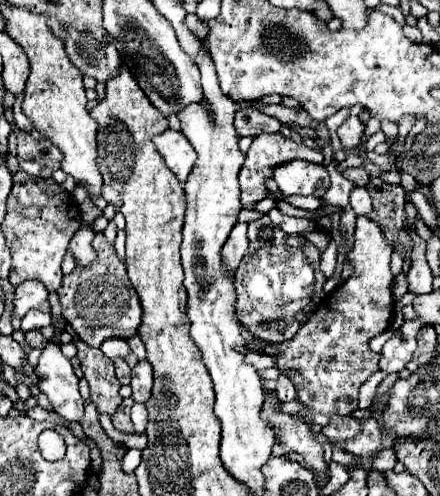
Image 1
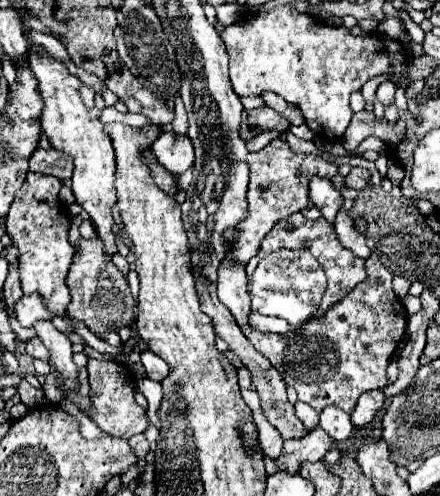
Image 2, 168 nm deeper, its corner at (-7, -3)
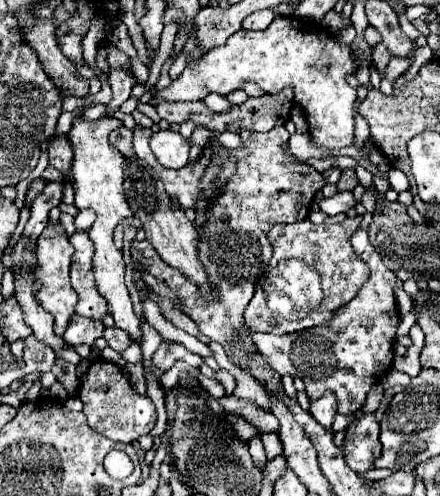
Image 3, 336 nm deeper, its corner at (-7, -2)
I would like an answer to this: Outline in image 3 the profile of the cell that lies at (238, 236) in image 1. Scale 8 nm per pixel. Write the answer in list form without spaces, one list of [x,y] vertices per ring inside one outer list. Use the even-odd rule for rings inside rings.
[[[357,229],[351,237],[355,253],[369,265],[371,277],[359,289],[357,297],[347,303],[329,325],[311,327],[307,331],[289,333],[289,335],[267,335],[253,333],[253,341],[267,363],[281,375],[301,377],[311,401],[319,399],[325,391],[333,391],[339,401],[339,413],[351,415],[365,403],[369,389],[391,369],[393,361],[393,339],[399,325],[399,311],[395,303],[393,285],[397,281],[379,253],[371,247],[367,231]]]

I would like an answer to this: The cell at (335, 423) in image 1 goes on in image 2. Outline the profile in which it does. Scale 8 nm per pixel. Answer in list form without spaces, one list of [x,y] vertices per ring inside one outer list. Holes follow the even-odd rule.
[[[335,406],[325,408],[319,414],[319,426],[335,440],[347,440],[347,438],[351,438],[351,432],[353,432],[353,424],[349,420],[349,414],[335,408]]]

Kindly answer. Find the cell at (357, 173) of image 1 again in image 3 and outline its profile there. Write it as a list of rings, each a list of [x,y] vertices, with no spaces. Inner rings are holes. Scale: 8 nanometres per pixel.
[[[343,169],[341,171],[341,179],[337,183],[337,191],[353,191],[353,187],[359,183],[357,175],[353,169]]]

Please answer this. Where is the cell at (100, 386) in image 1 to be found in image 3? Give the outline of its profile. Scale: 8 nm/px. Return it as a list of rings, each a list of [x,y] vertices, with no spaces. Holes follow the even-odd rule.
[[[97,359],[89,365],[89,371],[79,389],[79,399],[83,401],[83,413],[87,415],[89,425],[101,435],[107,435],[111,441],[133,443],[155,427],[157,413],[153,401],[147,395],[133,391],[127,377],[123,375],[123,369],[109,361]]]

